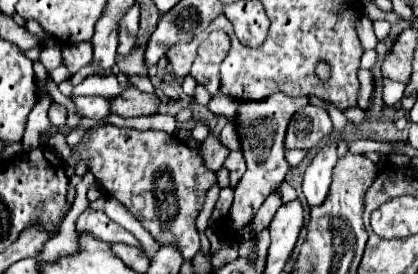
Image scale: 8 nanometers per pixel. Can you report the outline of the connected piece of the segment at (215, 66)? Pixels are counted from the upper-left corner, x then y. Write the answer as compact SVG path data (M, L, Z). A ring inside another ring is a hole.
M214 31L214 33L210 33L210 37L206 41L200 43L198 57L192 65L190 75L196 77L198 83L206 85L212 96L218 94L220 90L218 71L220 71L222 59L228 55L228 49L230 49L228 35L224 31Z

